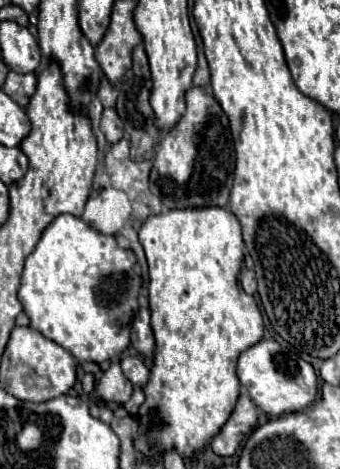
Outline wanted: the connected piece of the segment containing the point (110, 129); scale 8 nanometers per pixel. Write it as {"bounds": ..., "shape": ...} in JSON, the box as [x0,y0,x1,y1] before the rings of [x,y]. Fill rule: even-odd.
{"bounds":[99,108,123,144],"shape":[[[113,108],[103,110],[99,128],[105,134],[107,142],[111,142],[111,144],[115,144],[115,142],[119,142],[123,138],[123,122],[121,122],[121,118],[117,116],[117,112]]]}

